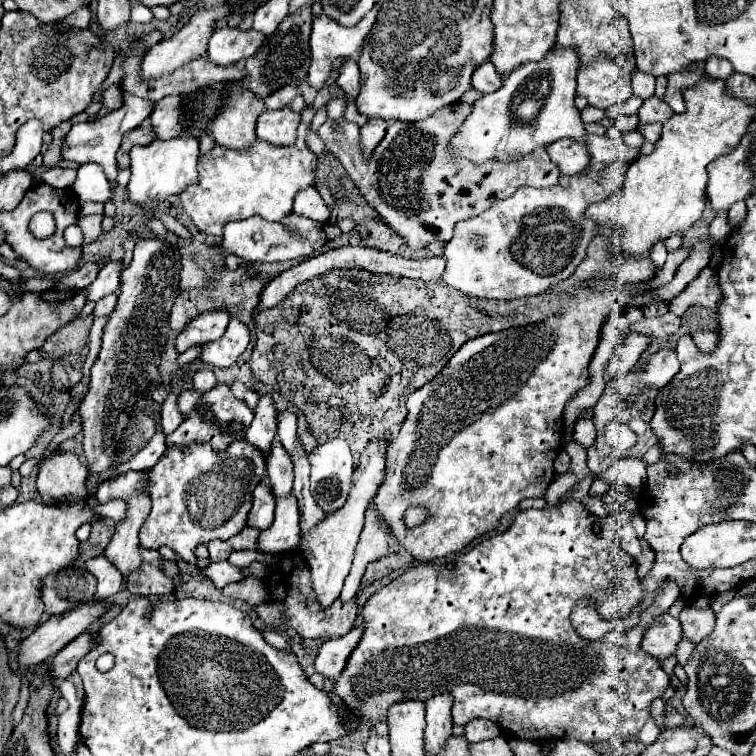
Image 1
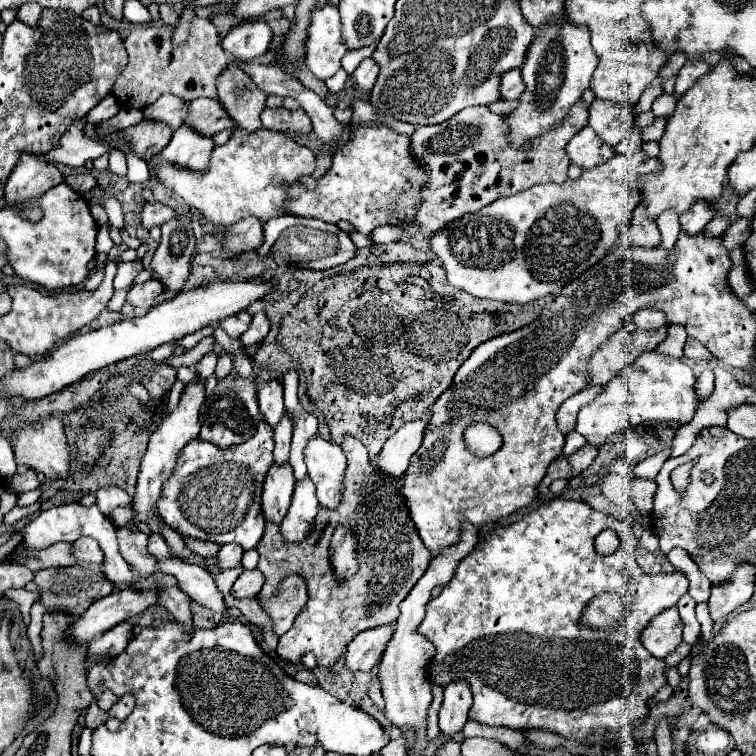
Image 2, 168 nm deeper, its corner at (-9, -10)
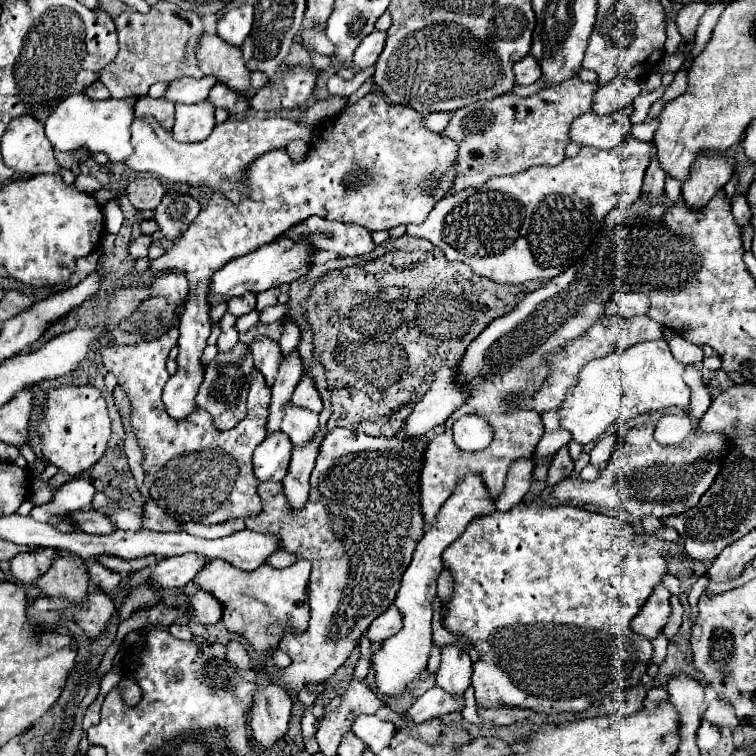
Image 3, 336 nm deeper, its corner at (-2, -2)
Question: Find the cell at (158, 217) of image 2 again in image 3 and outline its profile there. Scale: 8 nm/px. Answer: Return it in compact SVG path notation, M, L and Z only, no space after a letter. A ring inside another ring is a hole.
M138 176L128 184L128 198L138 210L156 210L166 188L154 176Z

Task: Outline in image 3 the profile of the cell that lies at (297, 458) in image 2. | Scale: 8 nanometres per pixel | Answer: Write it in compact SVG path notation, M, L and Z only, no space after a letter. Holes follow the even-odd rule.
M304 374L300 378L300 382L298 382L298 386L296 386L294 394L292 394L292 402L296 406L308 408L308 410L322 410L322 398L320 398L320 394L316 390L314 380L308 374Z

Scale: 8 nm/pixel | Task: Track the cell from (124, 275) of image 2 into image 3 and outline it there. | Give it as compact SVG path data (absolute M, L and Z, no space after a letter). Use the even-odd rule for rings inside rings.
M140 234L132 244L130 244L130 258L144 258L148 256L148 248L152 244L150 234Z

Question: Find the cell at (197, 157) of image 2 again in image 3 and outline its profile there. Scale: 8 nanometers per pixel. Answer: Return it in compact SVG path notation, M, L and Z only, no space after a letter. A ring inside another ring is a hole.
M208 100L200 104L176 104L176 124L174 124L174 140L178 142L202 142L212 134L216 126L214 108Z

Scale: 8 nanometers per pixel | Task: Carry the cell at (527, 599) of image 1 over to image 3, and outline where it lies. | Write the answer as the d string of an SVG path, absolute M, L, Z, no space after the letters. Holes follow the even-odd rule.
M540 502L532 504L516 504L508 512L494 512L490 516L482 516L474 520L464 534L444 552L446 568L454 572L454 594L448 602L448 612L444 618L444 628L466 636L472 646L480 652L480 660L474 664L472 672L472 686L476 690L476 702L478 708L494 708L494 706L518 706L518 708L530 708L544 714L560 714L560 712L582 712L588 706L596 702L600 696L610 696L616 688L624 686L636 686L646 672L650 658L652 658L652 644L640 636L634 634L630 628L632 618L640 612L644 600L650 596L656 584L660 584L662 574L666 572L666 560L658 550L652 550L648 544L634 546L636 532L624 522L620 522L614 516L604 514L592 514L582 508L570 508L570 506L558 506L558 508L546 508ZM538 626L540 636L532 638L524 636L520 630L528 630Z

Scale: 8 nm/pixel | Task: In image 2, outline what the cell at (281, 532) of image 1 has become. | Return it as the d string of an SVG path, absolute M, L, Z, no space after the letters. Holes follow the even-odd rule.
M311 480L297 482L293 492L293 502L289 512L281 522L281 536L287 544L297 544L305 540L315 528L315 516L319 510L319 502L315 496L315 486Z

